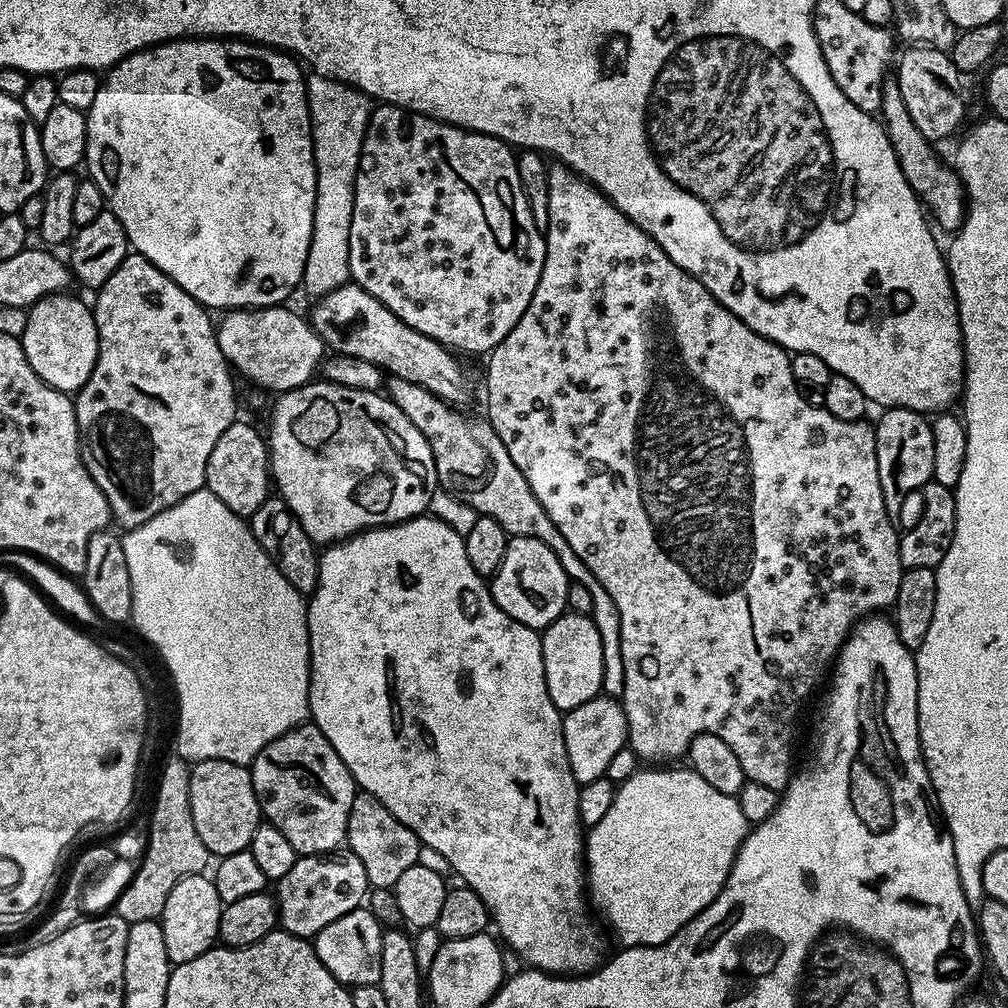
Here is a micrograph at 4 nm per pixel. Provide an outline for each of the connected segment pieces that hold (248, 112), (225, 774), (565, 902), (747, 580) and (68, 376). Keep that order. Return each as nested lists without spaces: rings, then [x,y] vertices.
[[[185,38],[155,44],[152,48],[130,54],[113,68],[107,69],[94,97],[94,106],[90,106],[86,115],[88,137],[84,158],[87,175],[96,183],[98,190],[102,190],[107,211],[114,213],[118,222],[122,222],[135,255],[144,256],[209,310],[280,306],[295,288],[301,287],[314,230],[316,163],[312,149],[306,72],[289,53],[239,38]]]
[[[197,760],[191,770],[190,814],[202,846],[216,858],[245,851],[252,843],[254,830],[262,823],[251,771],[245,765],[225,760]]]
[[[431,514],[415,516],[413,520],[404,520],[400,524],[385,524],[382,528],[370,528],[362,532],[356,532],[353,536],[347,536],[347,538],[339,540],[336,544],[327,545],[319,553],[319,558],[318,586],[313,590],[310,599],[307,601],[308,645],[310,646],[310,658],[312,659],[310,662],[310,690],[308,691],[308,711],[311,723],[320,728],[322,734],[326,734],[330,746],[334,746],[334,750],[338,750],[338,758],[342,758],[342,762],[346,762],[346,766],[352,777],[356,779],[357,785],[374,798],[378,798],[378,802],[382,802],[386,806],[386,810],[390,810],[390,814],[394,814],[394,818],[398,818],[398,822],[402,822],[407,828],[414,830],[414,834],[423,847],[438,850],[438,854],[442,854],[442,858],[446,858],[449,869],[453,873],[456,871],[464,879],[461,881],[467,887],[472,888],[474,894],[478,894],[478,898],[482,898],[482,902],[488,908],[491,923],[494,928],[496,924],[501,938],[506,942],[504,944],[515,951],[525,965],[557,976],[583,976],[589,972],[595,972],[605,959],[606,953],[604,953],[603,938],[596,933],[595,926],[583,916],[584,900],[586,904],[586,861],[584,859],[586,836],[582,831],[580,815],[578,814],[580,785],[576,783],[574,774],[570,770],[570,758],[566,758],[564,716],[556,709],[550,694],[546,690],[546,670],[542,662],[541,633],[530,626],[522,626],[522,622],[510,618],[492,601],[492,590],[486,583],[485,577],[480,576],[478,570],[474,570],[474,566],[470,566],[470,558],[466,558],[463,535],[456,533],[446,522]]]
[[[556,162],[549,167],[550,178],[550,206],[548,207],[548,226],[544,238],[546,258],[542,266],[542,274],[538,278],[538,286],[534,290],[534,298],[530,298],[530,306],[526,306],[526,314],[518,318],[518,326],[502,338],[497,348],[492,349],[488,360],[488,412],[486,419],[492,429],[502,438],[502,446],[514,458],[514,466],[522,470],[526,482],[534,490],[534,496],[550,514],[550,522],[562,530],[566,542],[570,542],[574,554],[586,562],[590,574],[606,586],[606,594],[614,598],[614,606],[618,606],[618,618],[622,622],[622,666],[624,667],[624,694],[622,703],[626,722],[628,723],[627,747],[636,753],[641,761],[648,762],[676,762],[687,753],[690,742],[698,734],[714,734],[734,750],[738,762],[742,762],[745,777],[754,782],[762,782],[762,786],[770,786],[770,790],[783,793],[788,787],[789,780],[794,775],[792,768],[792,743],[796,740],[796,719],[800,716],[800,707],[808,700],[808,695],[820,684],[820,679],[829,675],[834,661],[840,655],[840,648],[848,639],[849,632],[856,627],[858,621],[866,616],[888,610],[895,605],[898,586],[900,585],[900,536],[896,532],[897,525],[888,517],[886,502],[882,498],[882,482],[878,478],[878,454],[876,453],[876,430],[867,419],[843,420],[834,418],[834,414],[827,412],[823,406],[811,404],[798,390],[792,373],[792,356],[765,336],[759,336],[742,318],[735,316],[726,306],[722,306],[712,297],[710,290],[702,286],[695,276],[678,267],[654,242],[654,238],[642,231],[635,222],[626,218],[618,206],[614,206],[607,196],[603,196],[594,185],[589,184],[582,176]]]
[[[57,294],[43,296],[27,309],[24,333],[18,339],[26,354],[26,362],[52,388],[59,392],[75,394],[90,378],[94,362],[98,358],[98,330],[93,309],[88,308],[76,296]]]

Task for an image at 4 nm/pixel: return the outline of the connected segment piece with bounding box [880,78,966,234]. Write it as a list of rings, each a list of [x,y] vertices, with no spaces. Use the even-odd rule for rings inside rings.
[[[889,78],[884,82],[880,112],[882,113],[884,131],[888,133],[890,142],[894,146],[896,157],[902,166],[902,174],[906,174],[906,182],[910,182],[910,186],[920,197],[925,209],[930,213],[935,227],[937,229],[939,229],[938,227],[945,228],[948,234],[955,233],[956,229],[964,223],[966,211],[964,183],[956,175],[955,167],[948,165],[947,168],[936,157],[936,152],[932,149],[935,147],[919,133],[918,127],[914,126],[914,121],[910,118],[909,111],[906,110],[895,79]]]

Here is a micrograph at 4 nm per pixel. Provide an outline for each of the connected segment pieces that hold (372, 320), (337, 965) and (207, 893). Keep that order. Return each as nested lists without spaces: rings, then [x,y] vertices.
[[[343,284],[313,304],[316,305],[308,316],[309,323],[333,353],[366,358],[366,362],[374,362],[383,368],[389,377],[397,376],[406,382],[414,382],[453,406],[465,406],[471,402],[472,384],[463,366],[455,360],[457,357],[434,338],[418,334],[418,330],[406,326],[398,314],[390,314],[378,298],[366,294],[366,290],[357,284]]]
[[[367,907],[356,908],[350,914],[342,914],[342,918],[334,918],[330,926],[326,926],[314,937],[314,947],[318,958],[334,974],[334,978],[345,986],[355,986],[357,984],[379,984],[382,974],[382,938],[384,932],[380,924],[376,921],[376,916],[372,912],[367,912]]]
[[[201,874],[182,878],[178,886],[170,890],[170,898],[166,898],[166,906],[159,921],[166,938],[166,954],[173,966],[190,962],[190,958],[198,958],[198,954],[207,952],[217,943],[222,905],[215,883],[206,877],[207,875]]]

